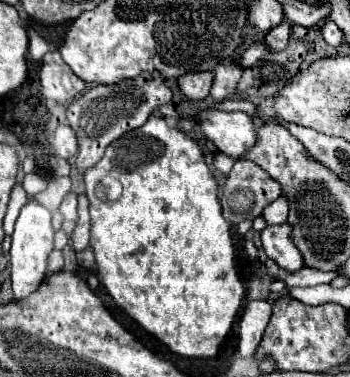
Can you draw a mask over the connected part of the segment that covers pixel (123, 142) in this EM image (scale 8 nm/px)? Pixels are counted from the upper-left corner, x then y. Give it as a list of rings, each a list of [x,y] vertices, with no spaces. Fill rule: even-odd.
[[[150,116],[144,126],[140,126],[138,130],[126,132],[122,138],[114,140],[106,148],[104,158],[94,166],[94,170],[90,170],[90,174],[86,174],[84,184],[86,184],[86,196],[90,200],[90,218],[92,218],[90,246],[96,256],[98,278],[100,278],[102,286],[106,288],[106,292],[114,298],[114,302],[120,308],[124,308],[124,312],[130,318],[134,318],[142,328],[146,328],[150,334],[154,334],[172,352],[176,352],[180,356],[188,356],[188,358],[214,358],[218,354],[220,344],[232,330],[232,324],[244,304],[244,286],[242,286],[236,266],[234,266],[232,232],[230,232],[230,224],[226,222],[226,218],[222,214],[222,206],[218,200],[218,182],[216,182],[214,174],[210,172],[200,146],[188,134],[184,134],[176,128],[170,128],[164,118]],[[114,184],[120,184],[120,188],[122,188],[120,194],[116,194],[116,196],[114,196]]]

